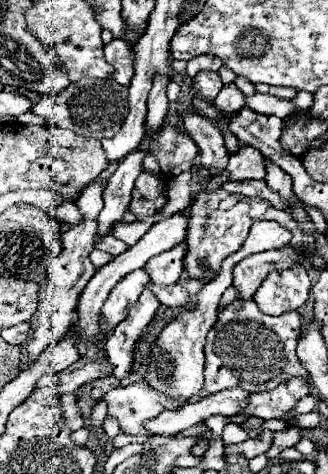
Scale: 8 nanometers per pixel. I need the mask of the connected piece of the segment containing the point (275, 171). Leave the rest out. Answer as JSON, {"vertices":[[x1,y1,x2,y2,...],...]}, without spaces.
{"vertices":[[265,160,265,168,267,168,267,176,265,182,271,190,275,190,277,194,281,194,281,198,289,200,293,204,293,182,291,176,285,176,285,172,281,172,281,168,277,168,275,164,269,164,269,160]]}

